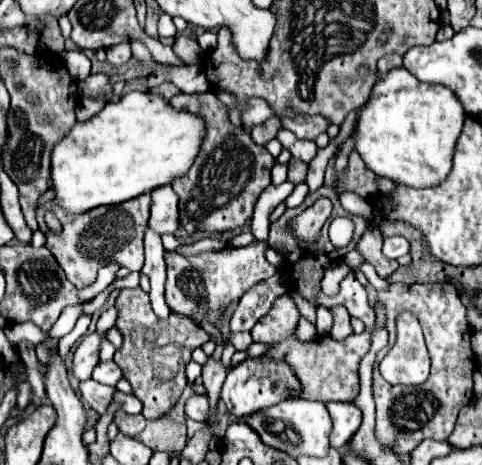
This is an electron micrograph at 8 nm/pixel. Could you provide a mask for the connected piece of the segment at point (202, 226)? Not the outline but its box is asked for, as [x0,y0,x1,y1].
[171,91,275,235]

